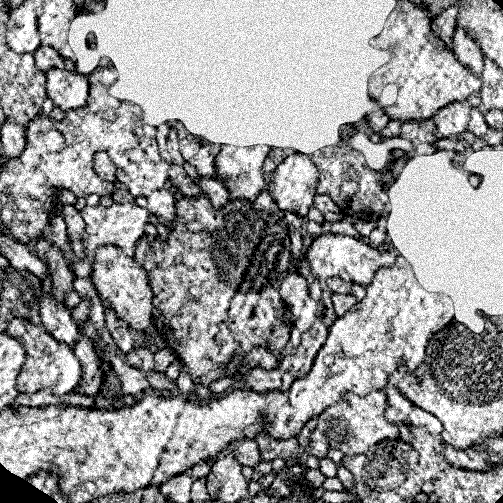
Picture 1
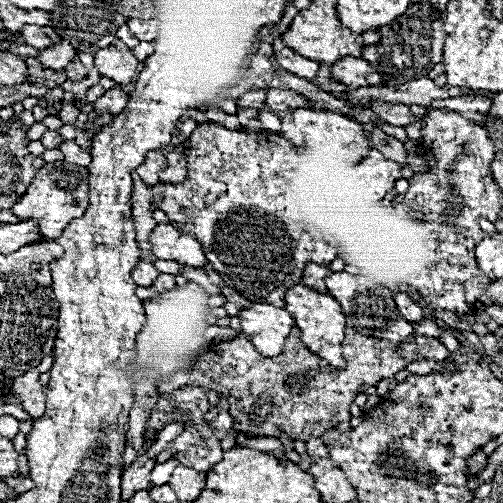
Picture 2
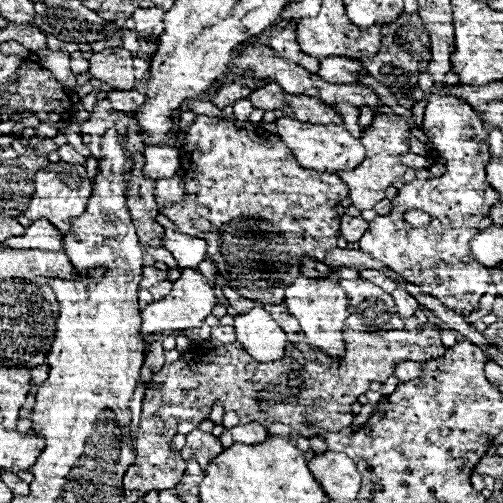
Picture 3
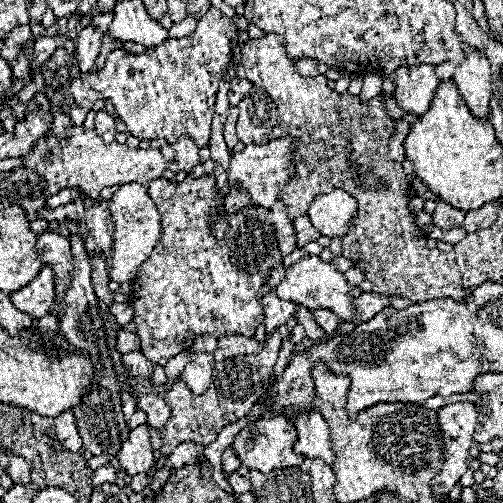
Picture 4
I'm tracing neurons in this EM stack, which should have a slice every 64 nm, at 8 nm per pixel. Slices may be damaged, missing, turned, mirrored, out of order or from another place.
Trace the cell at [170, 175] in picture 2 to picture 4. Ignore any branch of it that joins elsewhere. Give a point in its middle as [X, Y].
[229, 347]

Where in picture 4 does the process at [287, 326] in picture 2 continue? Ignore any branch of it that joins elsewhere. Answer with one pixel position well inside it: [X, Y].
[332, 213]

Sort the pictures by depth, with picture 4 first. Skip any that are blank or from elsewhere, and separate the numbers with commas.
4, 3, 1, 2

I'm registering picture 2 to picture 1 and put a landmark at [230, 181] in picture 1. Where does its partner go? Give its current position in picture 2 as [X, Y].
[313, 290]

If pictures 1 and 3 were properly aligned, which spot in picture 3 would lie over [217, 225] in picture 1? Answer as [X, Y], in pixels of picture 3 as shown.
[293, 249]

